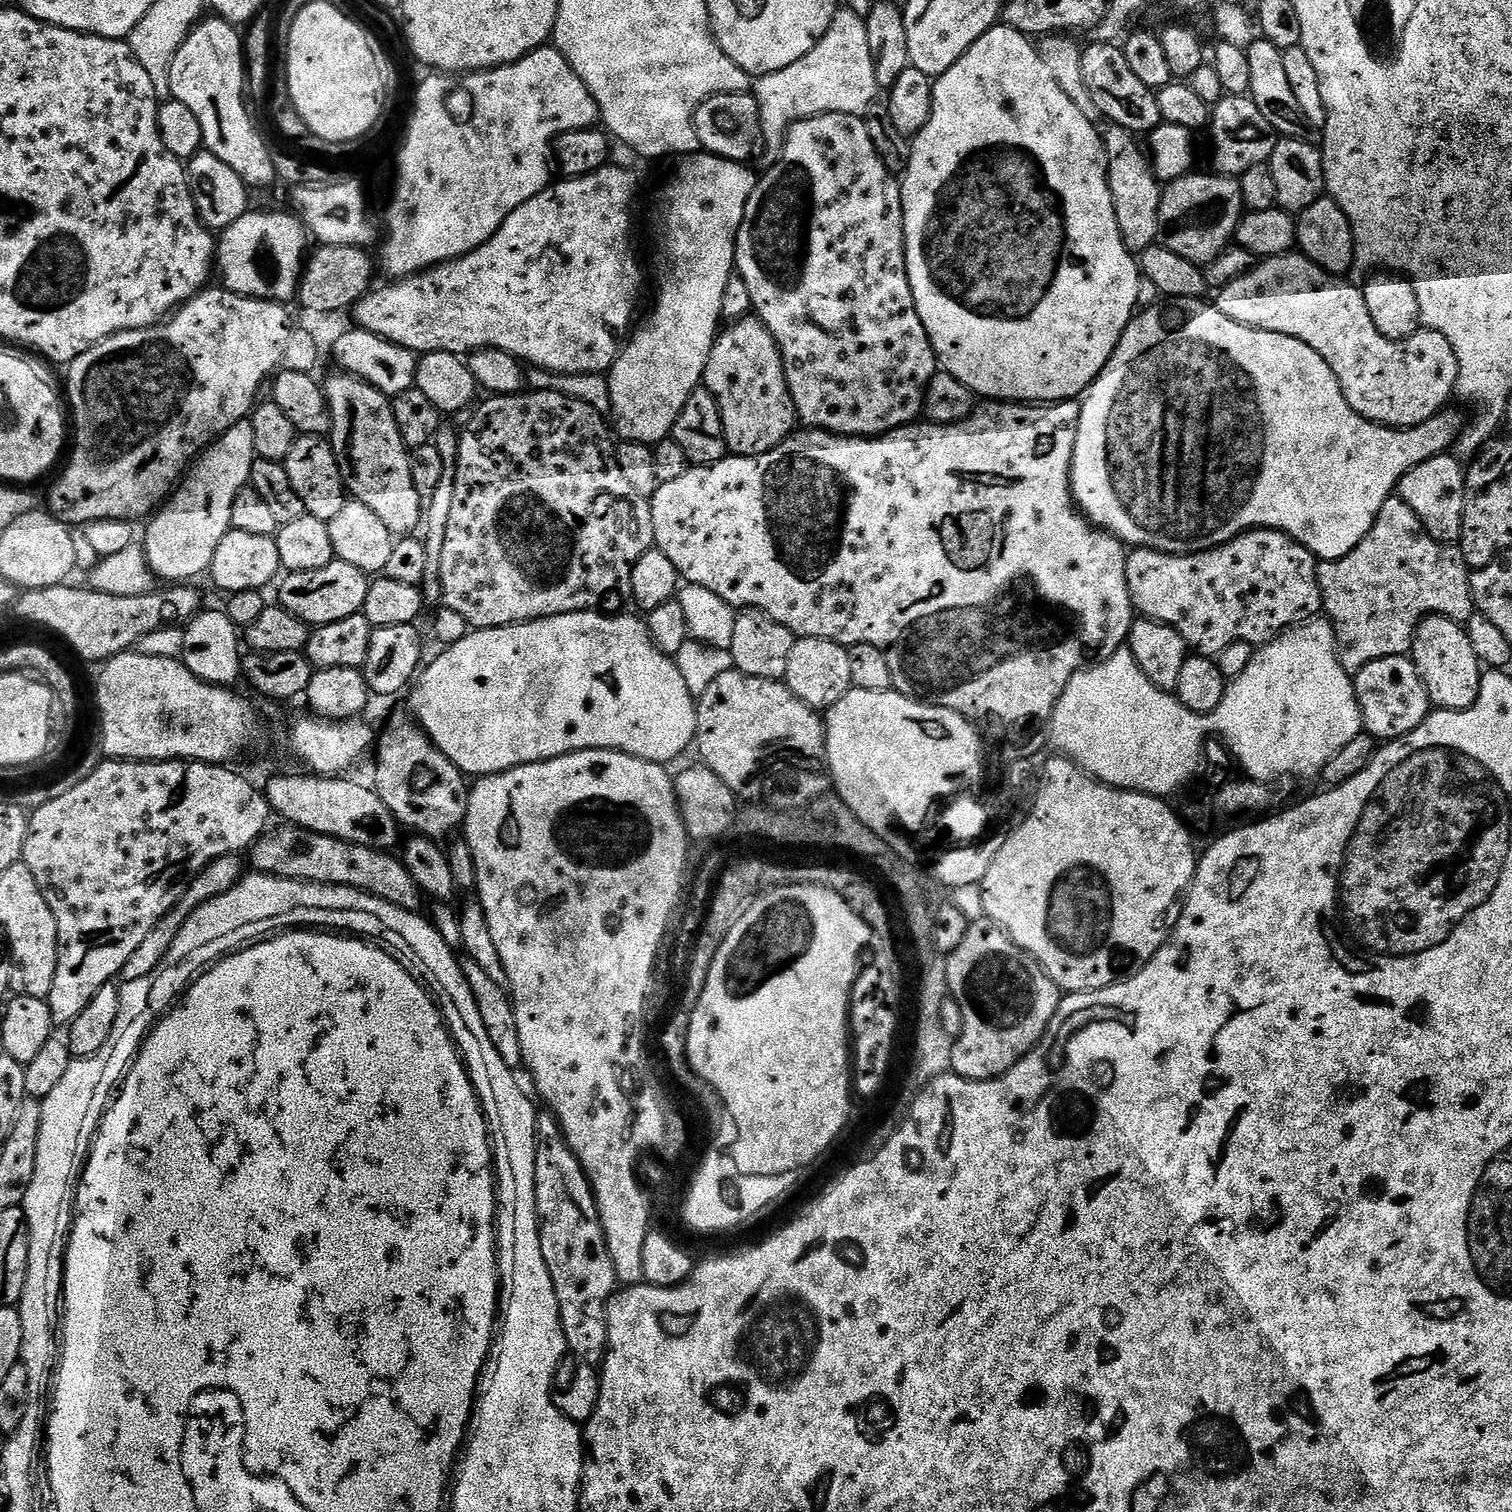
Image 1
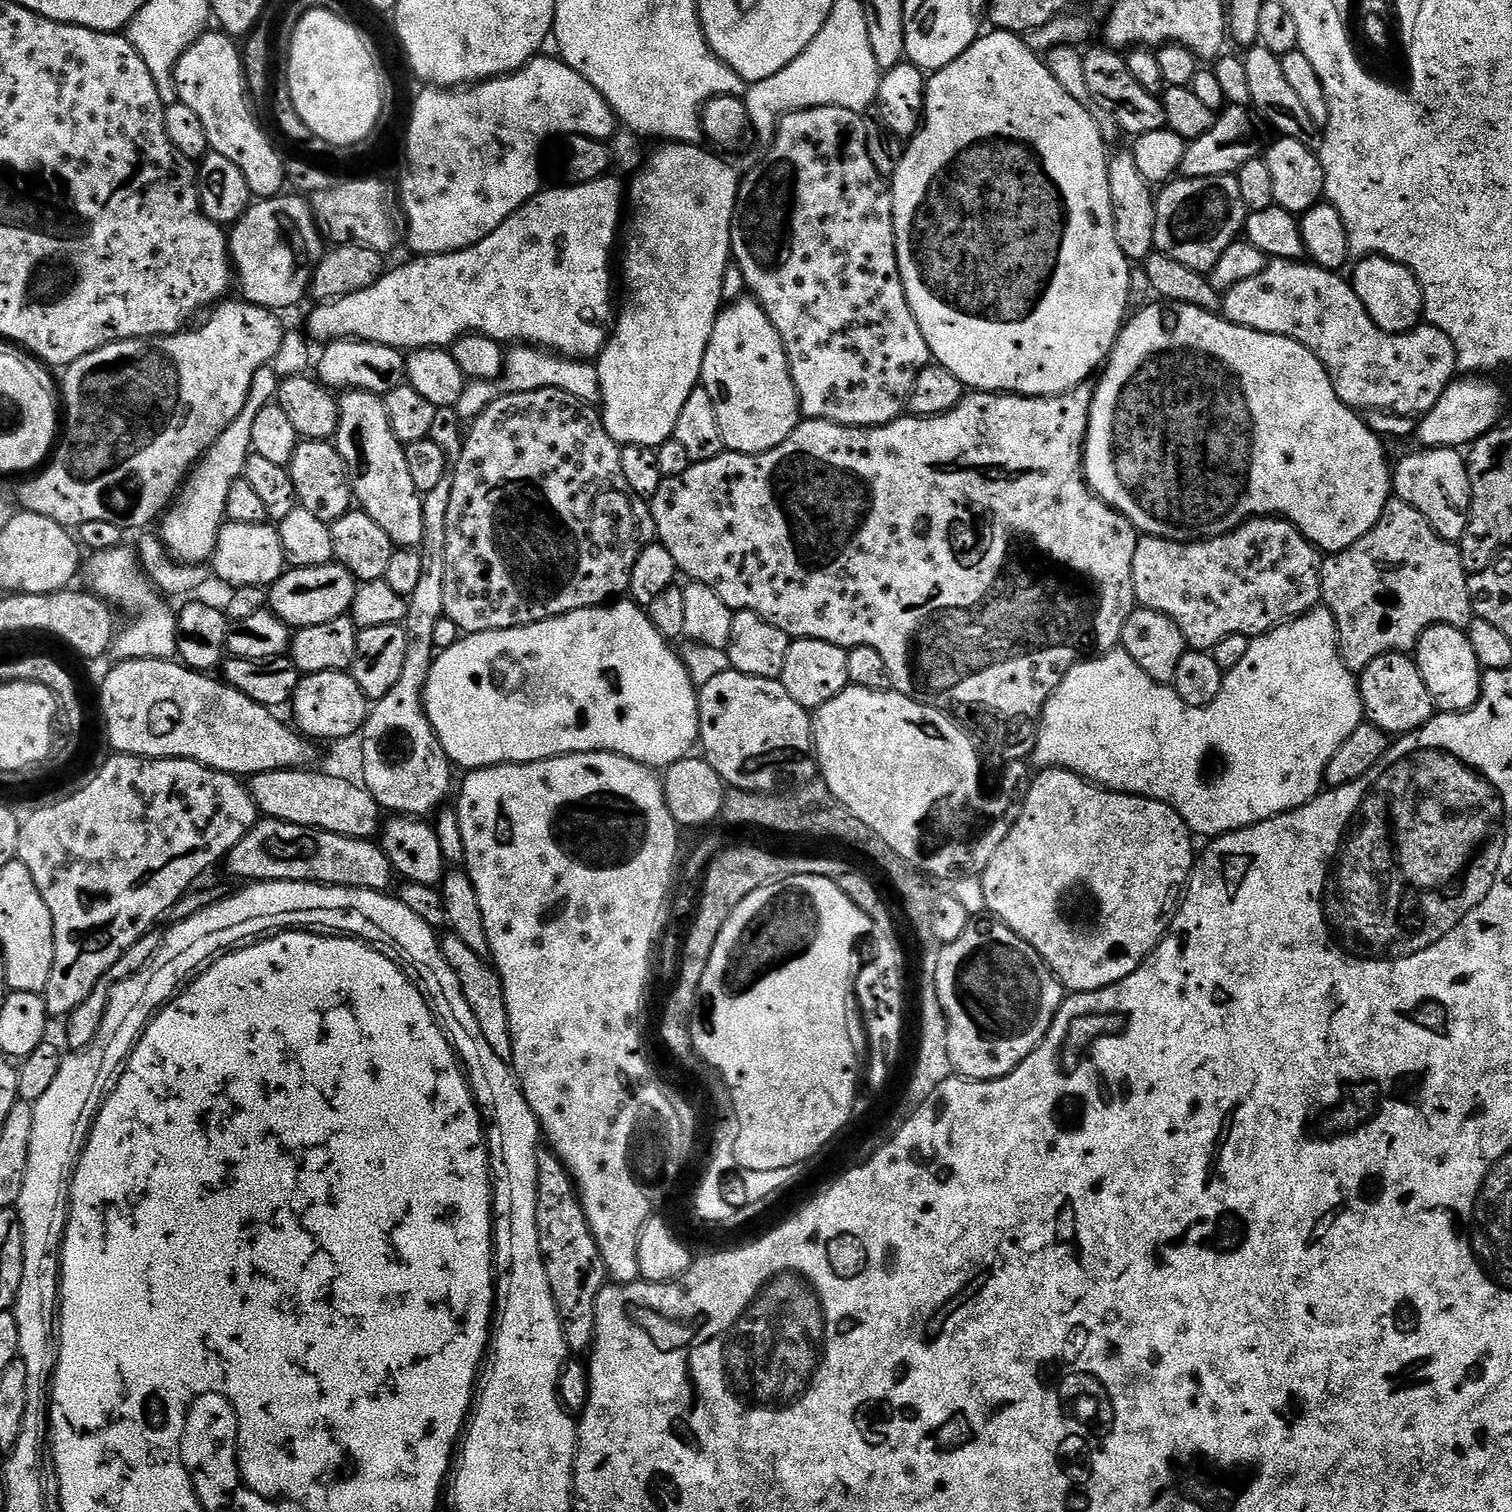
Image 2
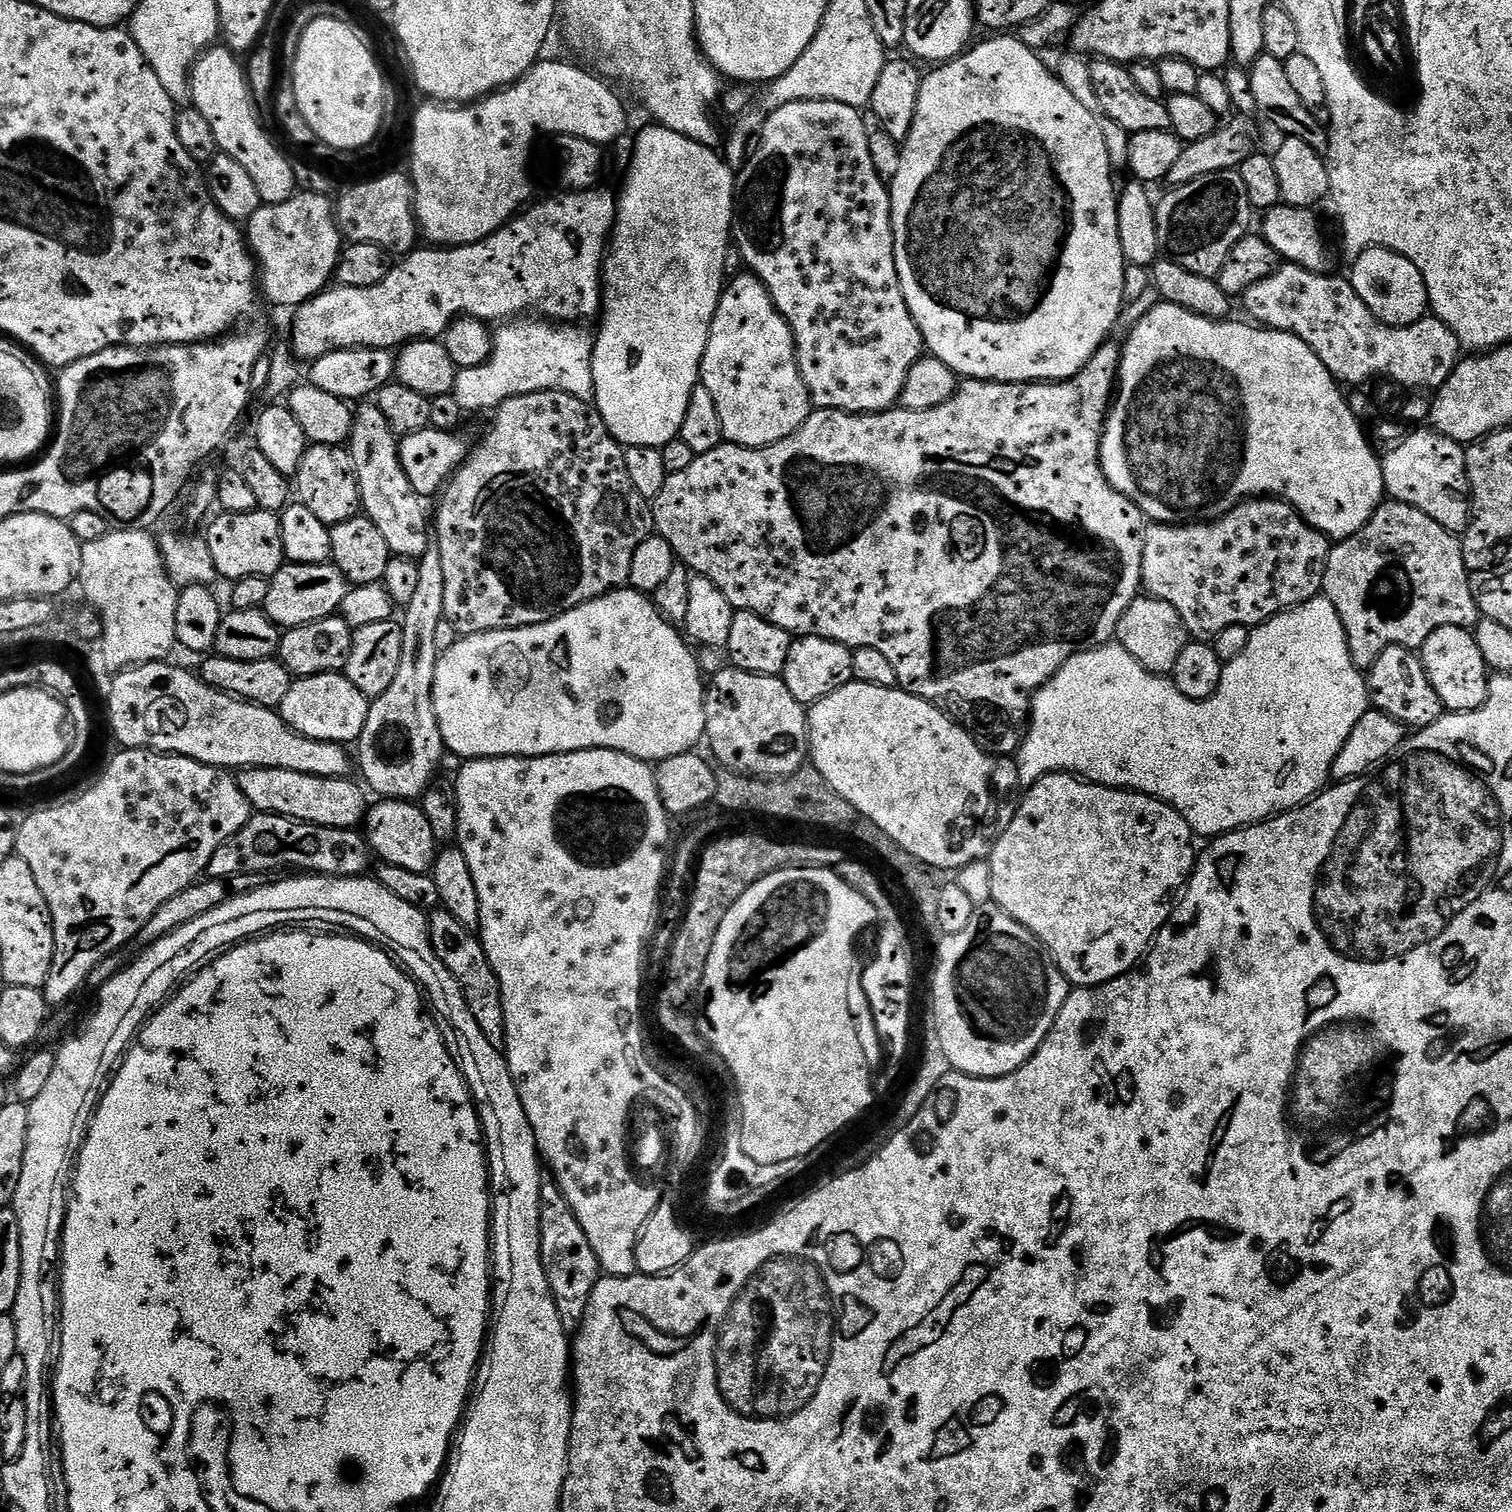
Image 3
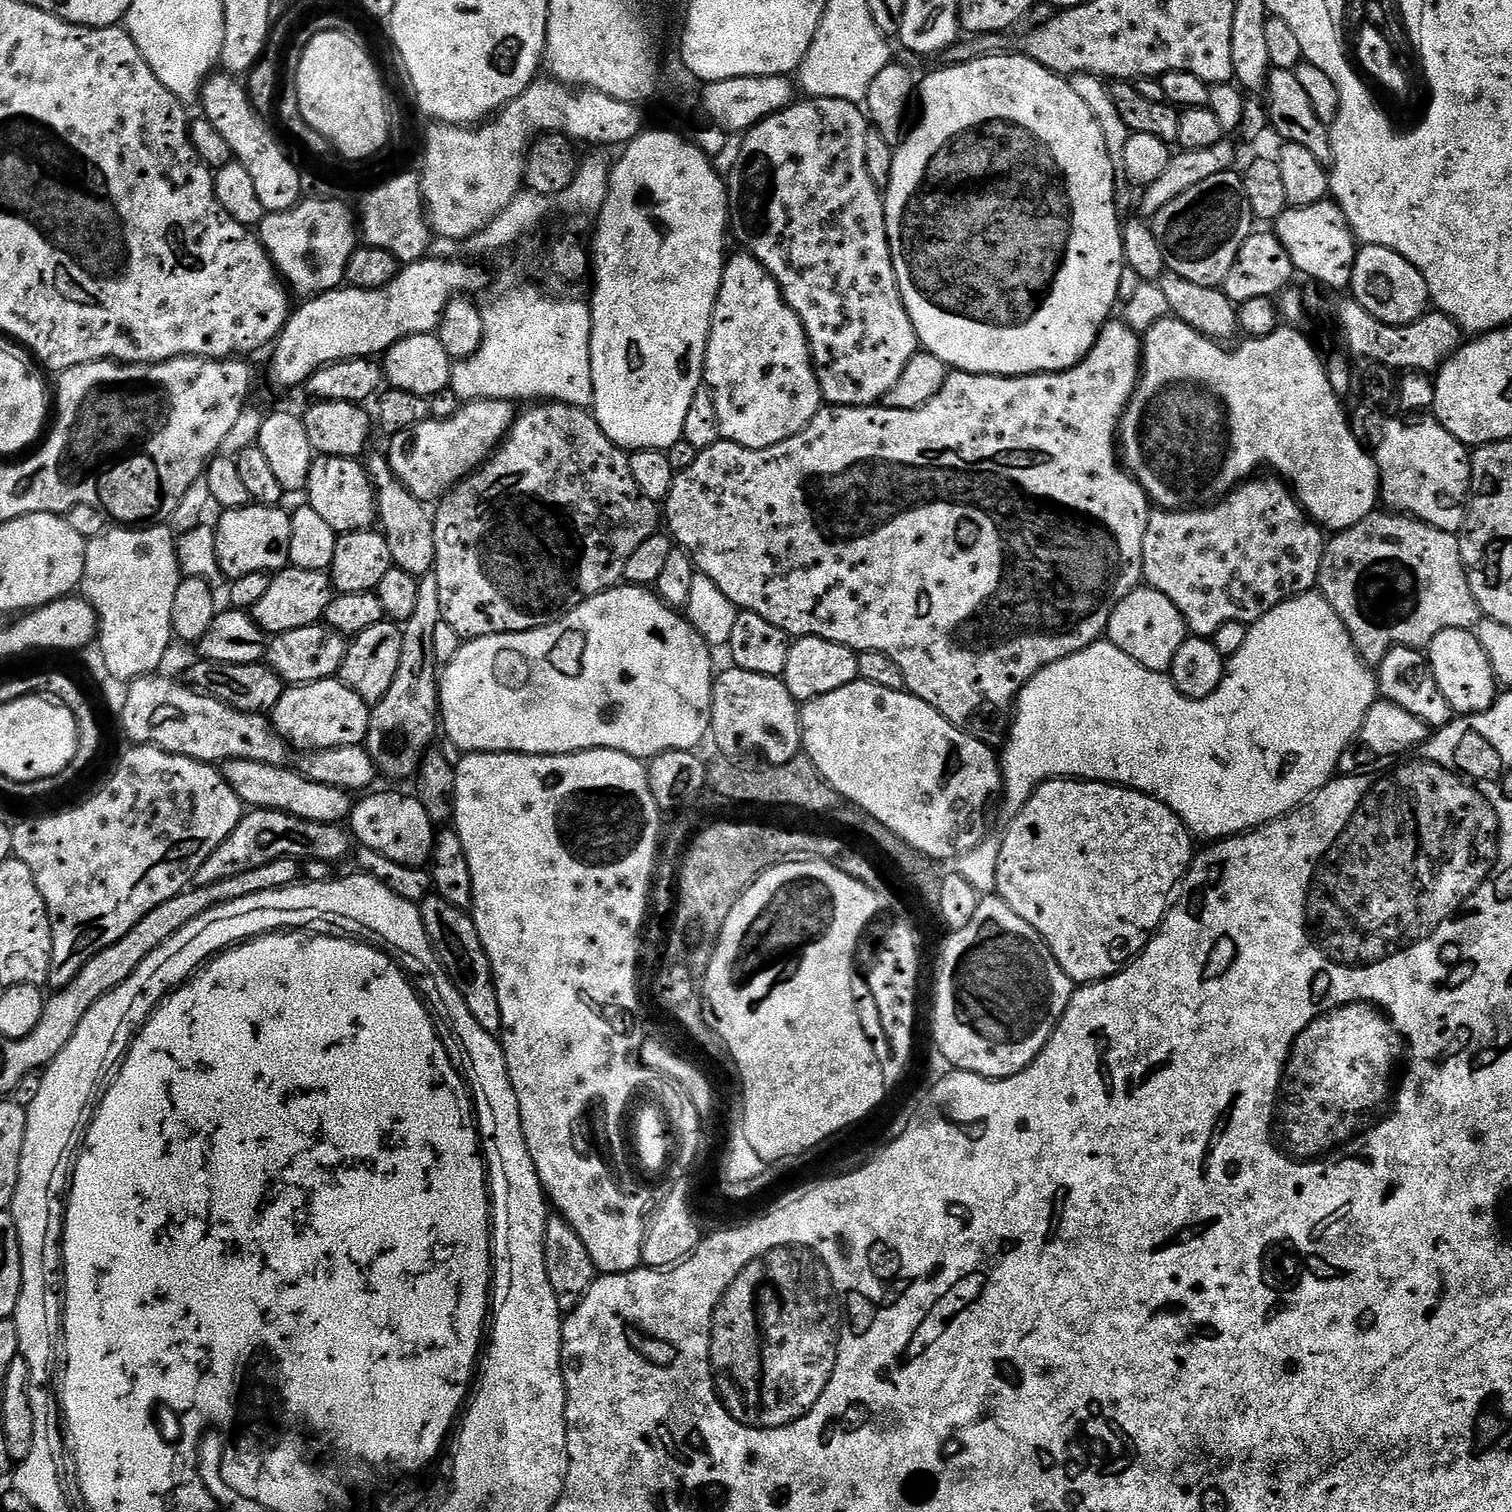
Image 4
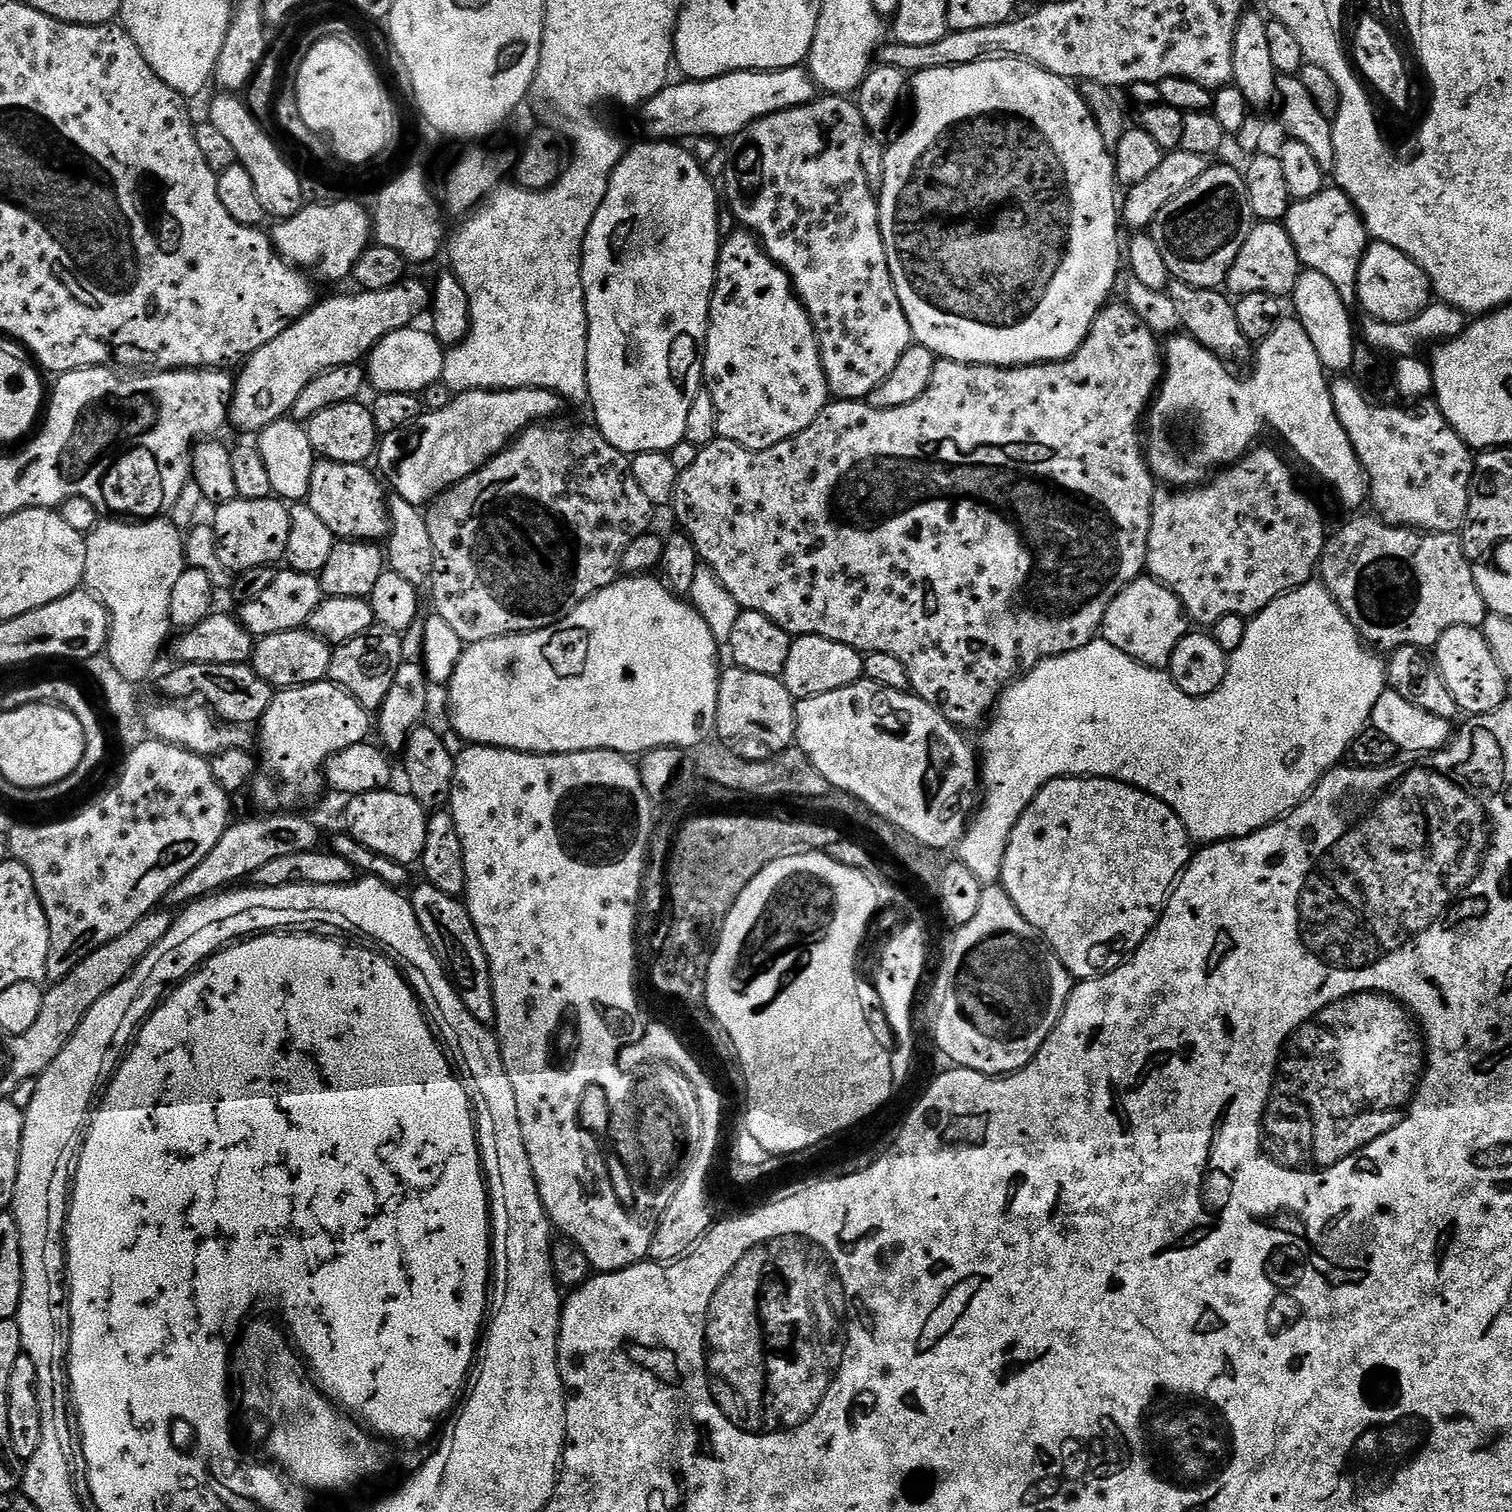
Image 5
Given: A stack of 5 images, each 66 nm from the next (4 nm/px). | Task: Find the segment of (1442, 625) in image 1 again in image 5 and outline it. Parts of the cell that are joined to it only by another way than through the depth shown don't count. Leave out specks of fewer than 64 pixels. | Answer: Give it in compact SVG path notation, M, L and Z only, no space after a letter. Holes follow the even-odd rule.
M1454 626L1446 630L1434 646L1434 659L1446 682L1446 690L1454 694L1454 702L1458 702L1461 713L1469 717L1485 716L1499 710L1509 699L1506 678L1502 678L1502 669L1494 659L1494 650L1490 650L1490 642L1486 642L1480 628Z

